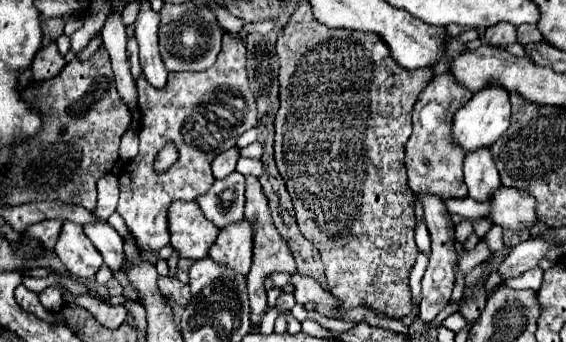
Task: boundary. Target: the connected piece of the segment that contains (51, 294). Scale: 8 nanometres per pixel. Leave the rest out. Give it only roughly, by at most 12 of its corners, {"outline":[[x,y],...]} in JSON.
{"outline":[[56,286],[40,292],[46,310],[62,308],[62,294]]}

